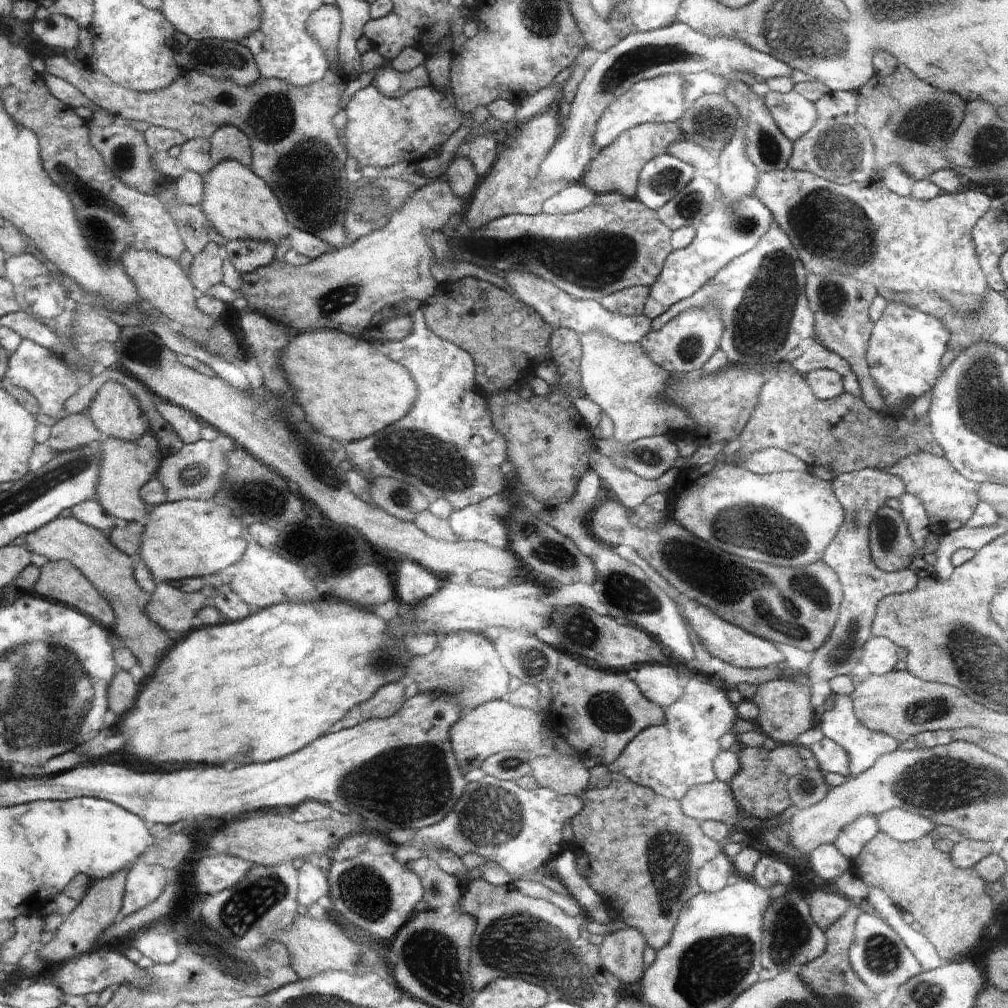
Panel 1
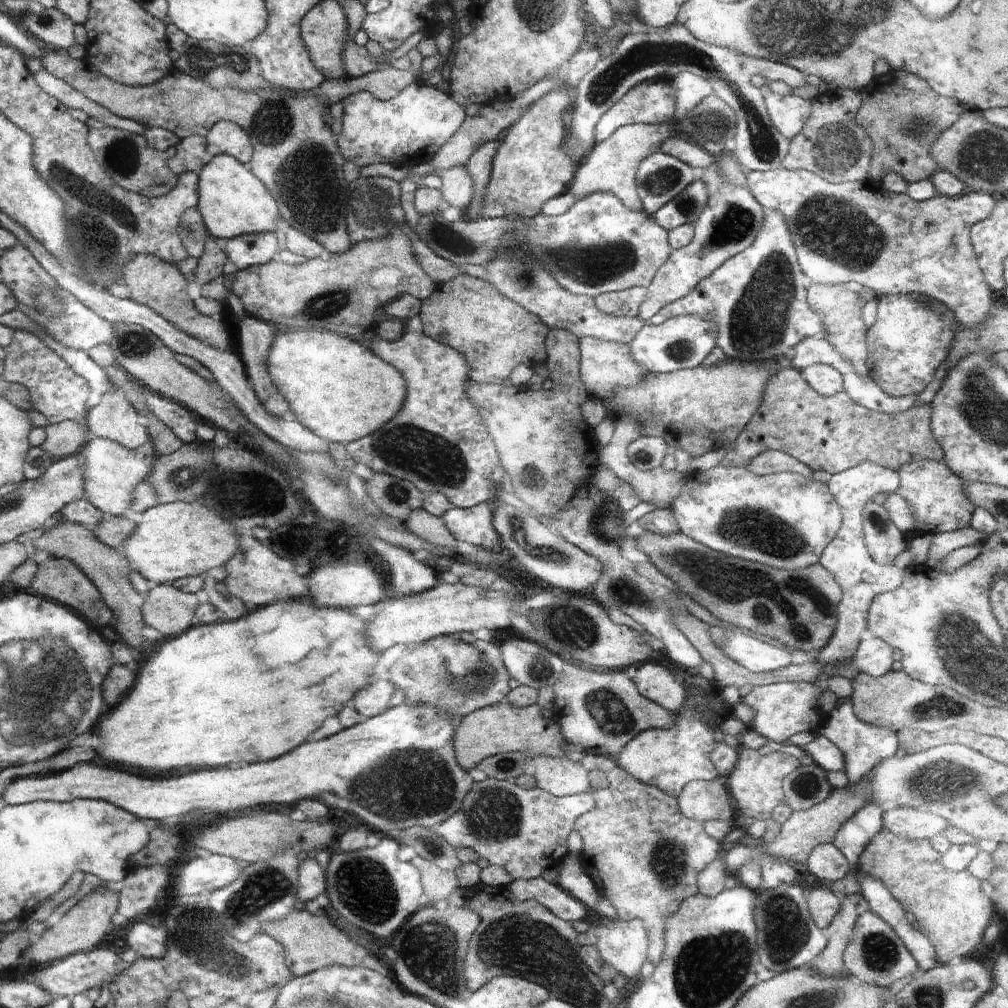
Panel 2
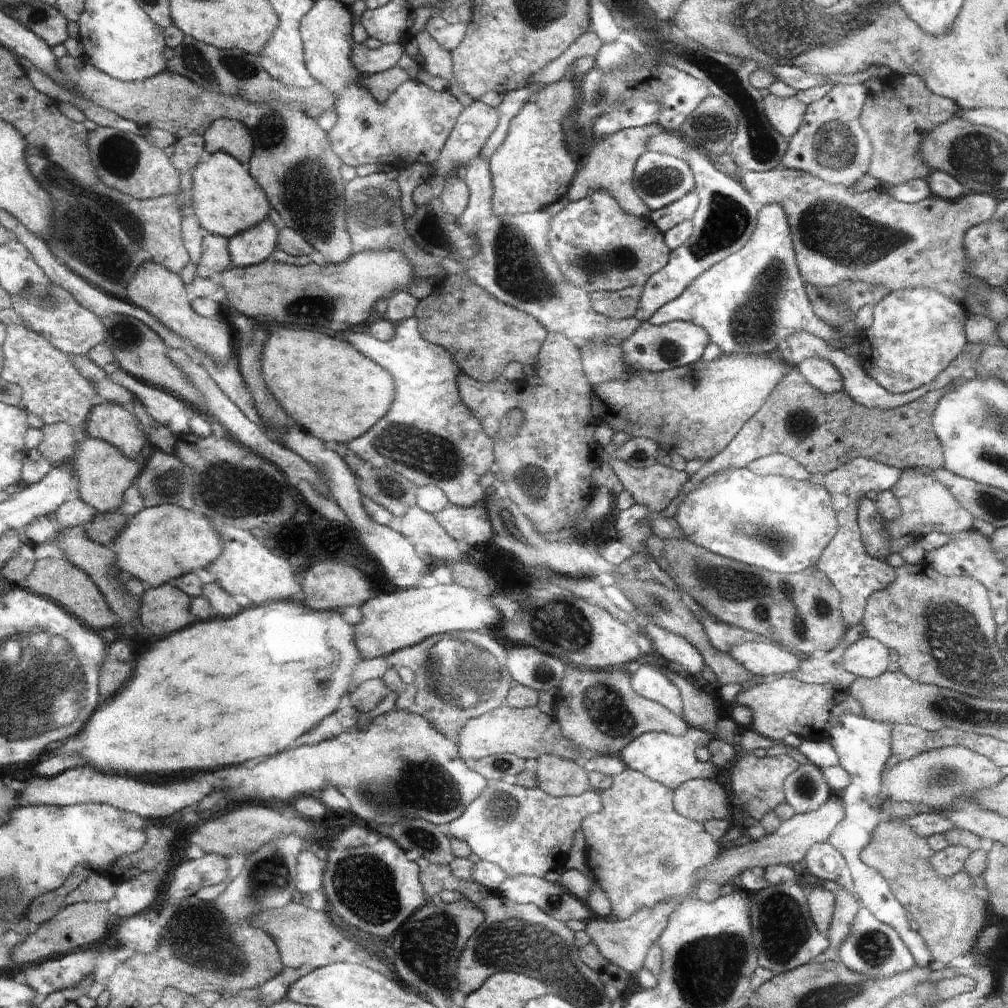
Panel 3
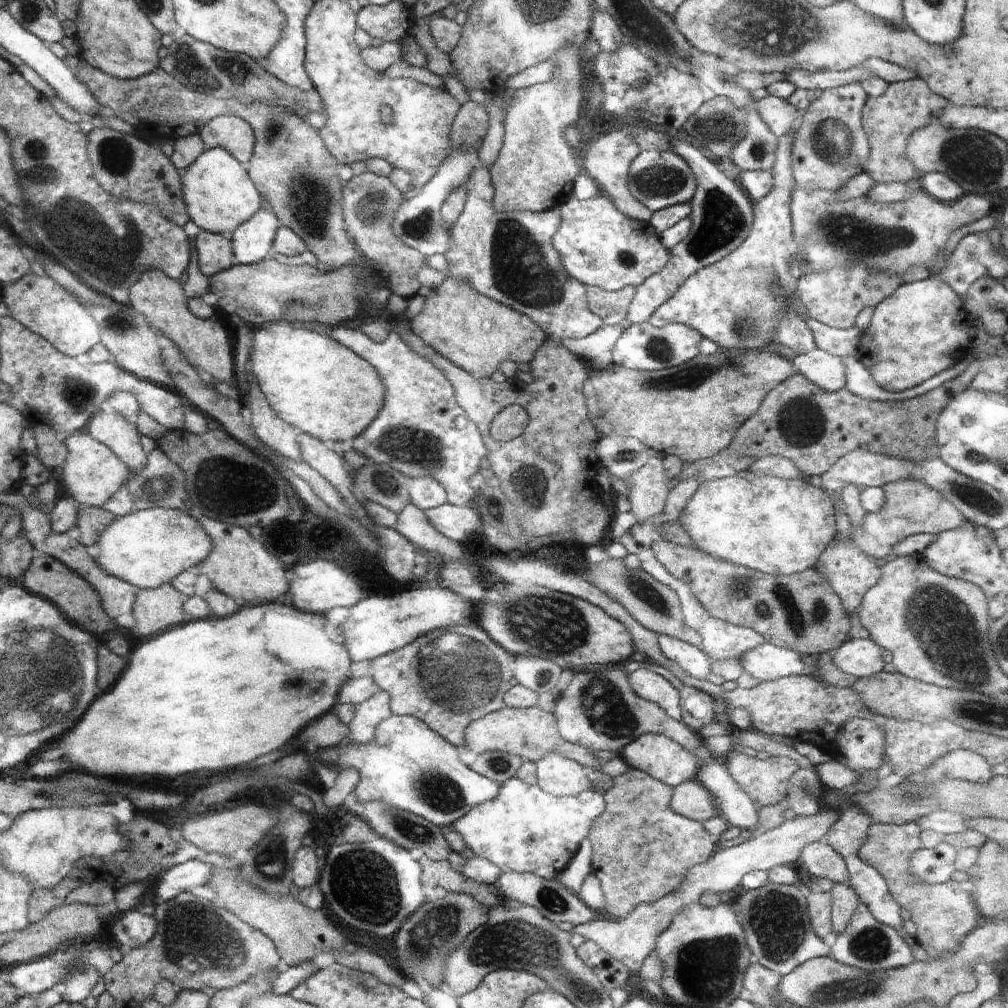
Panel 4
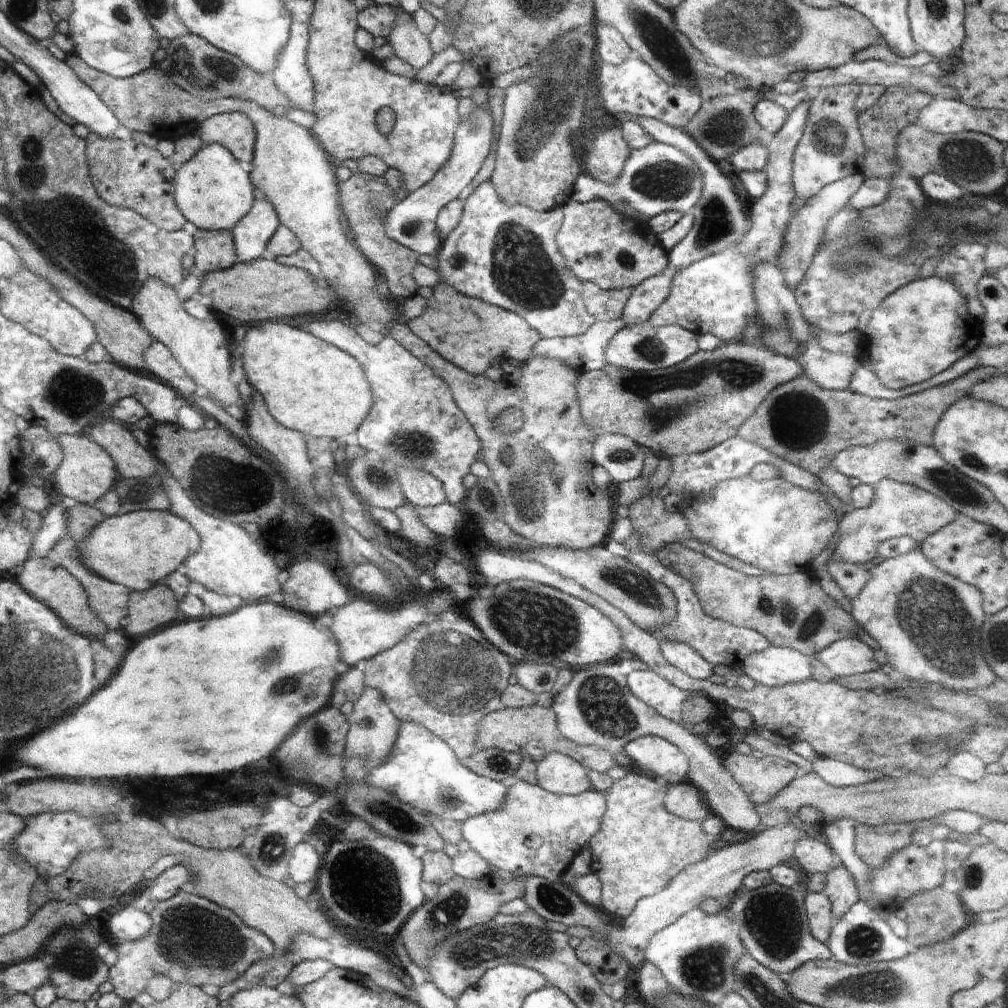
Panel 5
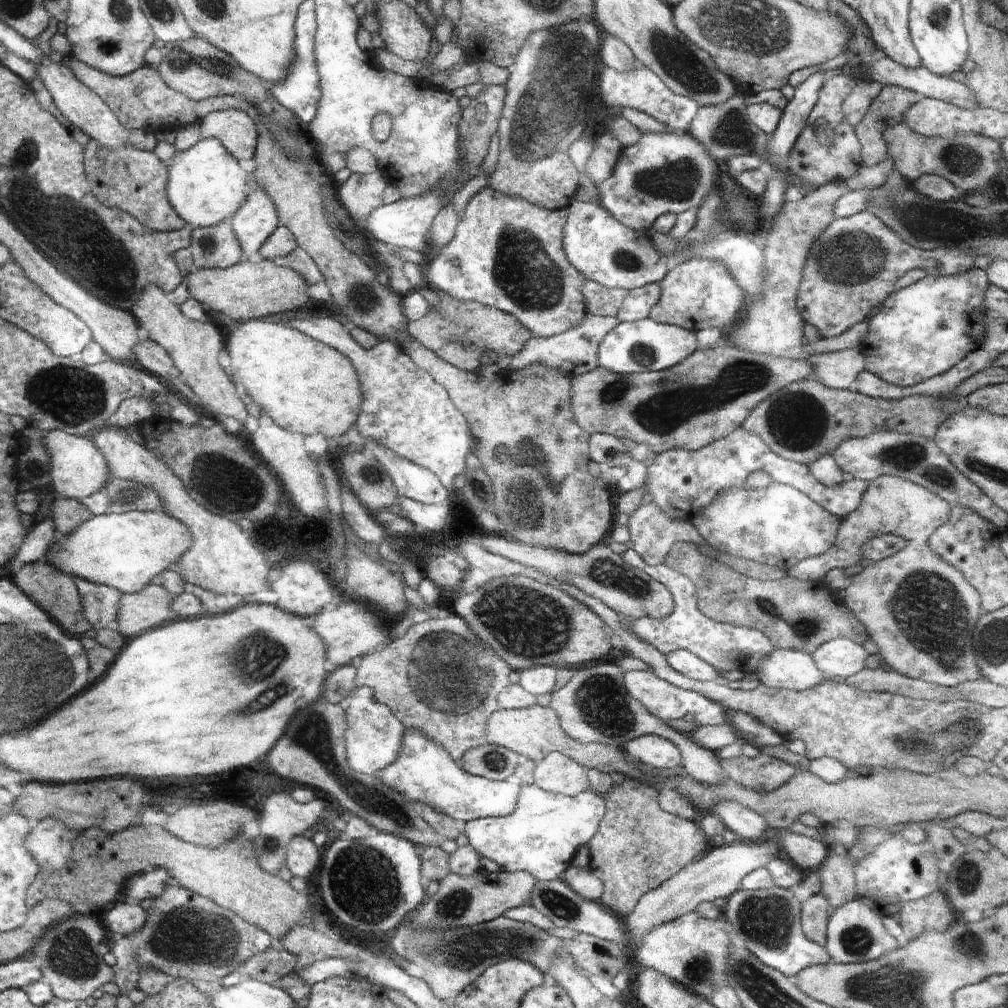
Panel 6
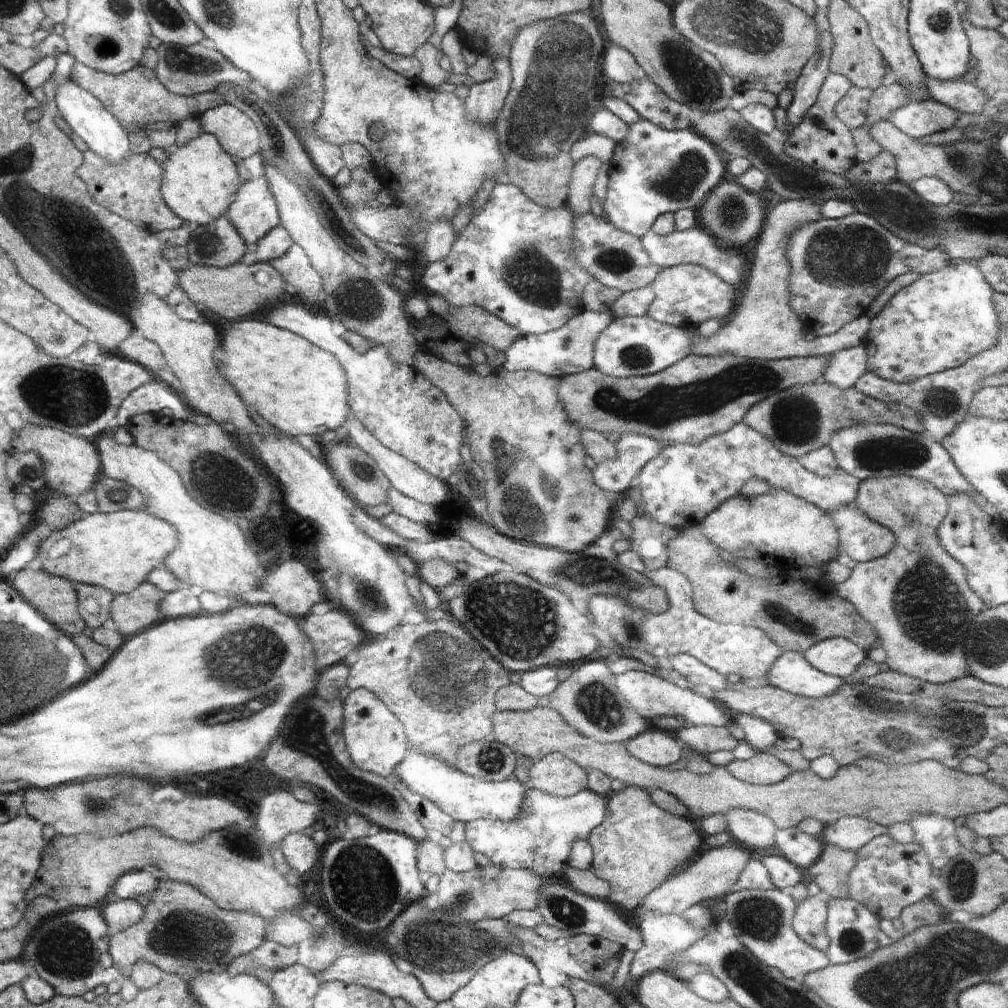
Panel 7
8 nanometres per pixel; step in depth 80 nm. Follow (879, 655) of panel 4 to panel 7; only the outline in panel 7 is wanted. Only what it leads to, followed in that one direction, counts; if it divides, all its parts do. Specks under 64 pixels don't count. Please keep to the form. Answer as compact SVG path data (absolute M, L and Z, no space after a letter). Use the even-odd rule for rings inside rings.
M828 637L803 655L814 668L842 679L853 674L867 653L844 637Z

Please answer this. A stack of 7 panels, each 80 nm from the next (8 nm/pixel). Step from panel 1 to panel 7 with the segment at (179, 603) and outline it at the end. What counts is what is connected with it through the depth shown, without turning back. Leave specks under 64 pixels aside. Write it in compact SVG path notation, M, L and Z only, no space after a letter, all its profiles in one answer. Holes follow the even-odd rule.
M140 584L136 592L126 596L116 596L112 602L111 619L116 630L124 637L138 634L140 630L148 628L158 616L162 618L160 608L160 592L152 584Z

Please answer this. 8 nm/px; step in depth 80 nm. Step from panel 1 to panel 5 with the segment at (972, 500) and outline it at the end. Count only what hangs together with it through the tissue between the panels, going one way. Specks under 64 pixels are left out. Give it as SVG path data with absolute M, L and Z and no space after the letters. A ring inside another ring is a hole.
M882 479L874 487L874 500L866 508L854 509L851 513L840 516L838 532L841 539L828 561L838 559L863 565L879 556L877 546L885 540L908 535L920 544L956 518L955 508L944 499L917 486Z

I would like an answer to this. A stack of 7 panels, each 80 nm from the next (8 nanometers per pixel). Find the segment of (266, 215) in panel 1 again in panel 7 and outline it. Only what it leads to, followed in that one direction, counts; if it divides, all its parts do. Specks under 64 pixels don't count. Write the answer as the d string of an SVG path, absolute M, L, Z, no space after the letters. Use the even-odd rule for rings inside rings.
M202 132L194 140L181 147L173 146L169 157L163 164L165 176L161 193L166 204L185 222L193 226L214 223L216 219L226 216L232 196L240 188L238 170L230 154L214 136Z

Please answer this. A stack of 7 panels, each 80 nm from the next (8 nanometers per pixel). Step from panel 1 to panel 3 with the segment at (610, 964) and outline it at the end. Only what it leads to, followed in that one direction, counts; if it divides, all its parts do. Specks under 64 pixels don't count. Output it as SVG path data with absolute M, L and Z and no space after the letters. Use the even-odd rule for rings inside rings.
M660 904L660 908L648 910L648 912L636 912L636 916L622 920L613 917L592 918L586 923L585 932L592 938L596 948L616 966L625 970L631 977L639 972L645 964L645 958L649 951L650 945L656 942L660 936L661 930L666 924L666 918L672 914L676 904Z

